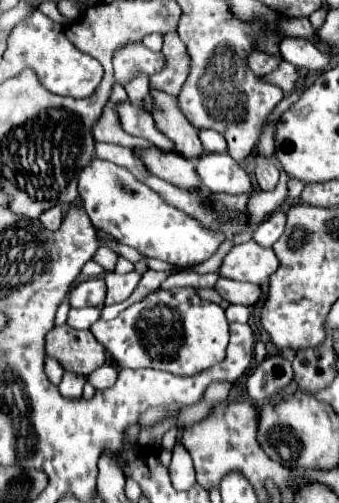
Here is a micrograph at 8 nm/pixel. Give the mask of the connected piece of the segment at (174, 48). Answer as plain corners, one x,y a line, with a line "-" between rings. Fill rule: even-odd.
177,32
163,34
163,45
161,52
167,56
167,66
163,72
151,76
151,88
163,90
165,94
175,96
181,90
181,84
185,82
189,74
189,58
185,52
183,42
179,40

